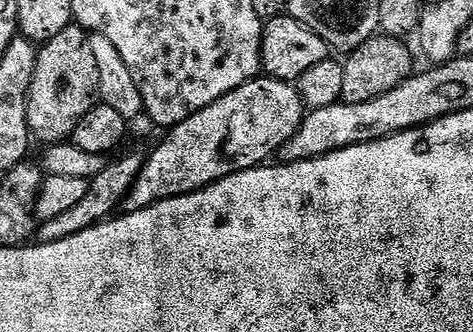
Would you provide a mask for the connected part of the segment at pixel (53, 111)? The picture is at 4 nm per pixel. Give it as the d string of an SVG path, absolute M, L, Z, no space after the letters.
M71 25L59 33L59 37L51 37L37 52L37 64L35 65L35 77L31 77L31 89L25 100L27 105L27 121L29 122L29 134L41 145L52 145L72 140L75 133L75 125L99 102L99 65L95 65L95 53L91 53L91 41L89 32Z

